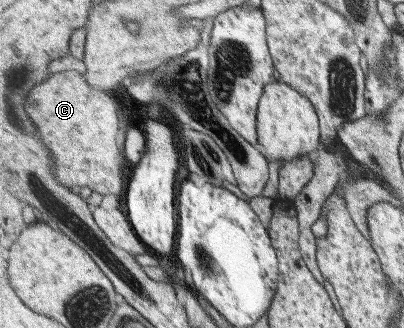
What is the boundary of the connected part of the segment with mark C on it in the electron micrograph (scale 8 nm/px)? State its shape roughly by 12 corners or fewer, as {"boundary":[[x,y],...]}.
{"boundary":[[80,71],[25,103],[57,179],[125,189],[119,103]]}

